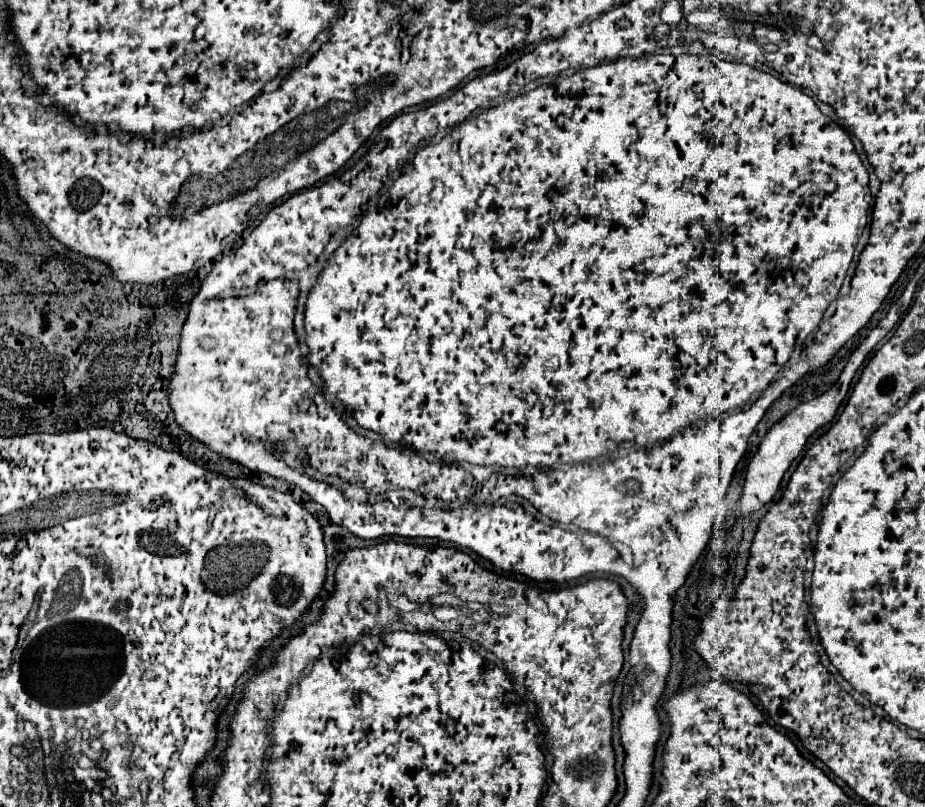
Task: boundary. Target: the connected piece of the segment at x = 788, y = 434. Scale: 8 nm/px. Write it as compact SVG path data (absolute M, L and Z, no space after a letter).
M888 311L888 315L886 315L886 317L868 333L868 337L852 351L846 369L842 371L838 383L834 385L836 391L830 391L830 389L828 389L828 391L824 391L822 395L814 397L812 401L800 403L796 409L792 409L784 419L780 419L780 421L764 435L764 439L762 439L762 443L760 443L756 455L752 457L752 461L750 461L750 465L748 465L746 483L744 483L744 493L742 493L742 499L740 499L744 513L758 511L760 507L764 507L766 503L770 503L770 501L774 499L774 495L776 495L776 491L778 491L778 487L780 487L780 481L782 481L784 473L788 471L790 463L792 463L792 461L800 455L800 451L804 449L808 437L810 437L816 429L820 429L822 425L826 425L826 423L830 423L830 421L834 419L834 415L836 415L836 411L838 411L842 399L844 399L846 393L848 393L848 387L850 387L850 381L852 381L856 369L864 363L864 359L870 355L870 351L892 331L892 327L898 323L900 317L902 317L902 311Z

